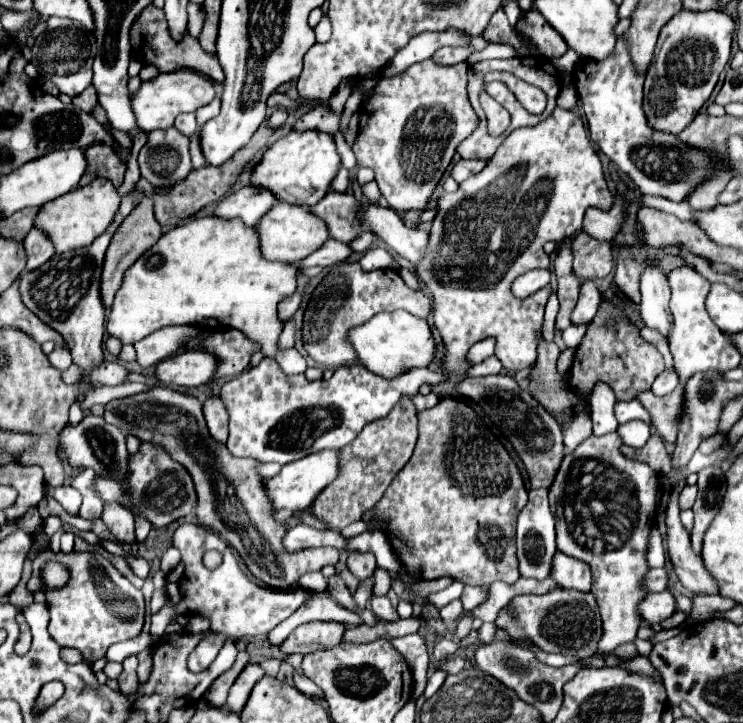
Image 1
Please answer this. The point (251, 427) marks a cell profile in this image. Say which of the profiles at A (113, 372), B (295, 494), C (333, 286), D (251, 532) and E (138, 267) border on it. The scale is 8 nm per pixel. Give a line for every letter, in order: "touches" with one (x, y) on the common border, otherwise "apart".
A: apart
B: touches (309, 455)
C: touches (345, 363)
D: touches (240, 457)
E: touches (281, 368)

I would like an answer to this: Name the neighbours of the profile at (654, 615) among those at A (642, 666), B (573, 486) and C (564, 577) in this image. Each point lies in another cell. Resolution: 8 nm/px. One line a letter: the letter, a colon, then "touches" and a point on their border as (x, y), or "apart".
A: apart
B: touches (636, 611)
C: apart

